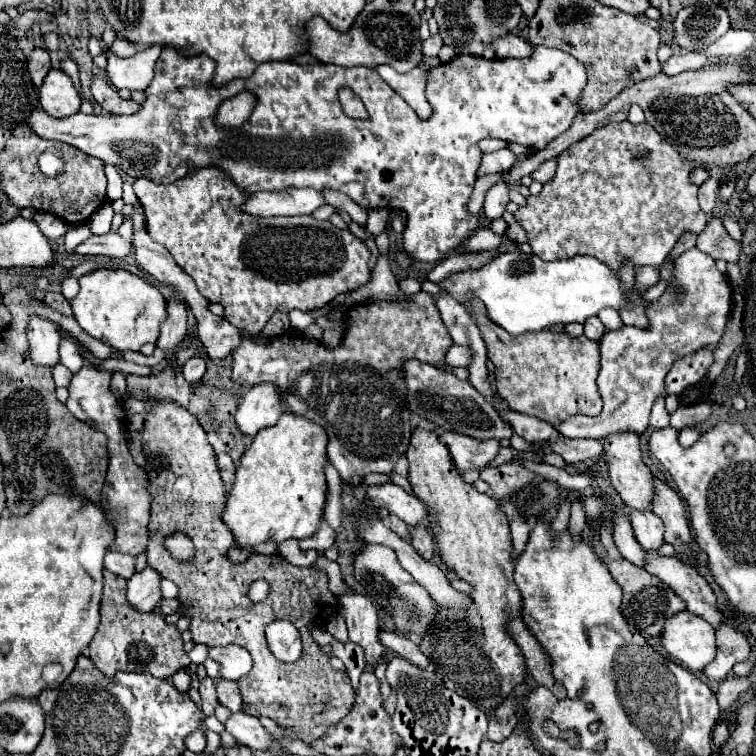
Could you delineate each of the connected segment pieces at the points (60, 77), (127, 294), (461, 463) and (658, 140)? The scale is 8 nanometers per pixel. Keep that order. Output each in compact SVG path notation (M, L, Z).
M52 68L40 86L40 104L54 118L66 118L80 110L80 96L72 80L58 68Z
M94 270L90 274L84 274L80 280L80 292L72 298L72 316L80 324L82 330L86 330L92 338L102 340L104 344L116 348L116 350L140 350L146 342L158 340L158 328L166 320L166 300L146 280L142 280L136 274L130 274L126 270Z
M438 432L438 438L448 446L450 458L458 472L486 468L500 450L498 440L476 440L456 432Z
M628 120L624 122L608 122L606 126L602 128L596 128L590 136L582 138L580 142L572 144L568 150L564 150L564 154L558 156L558 168L556 168L556 174L550 182L544 184L542 192L538 196L530 196L528 198L528 204L522 206L514 216L516 220L522 224L522 228L526 230L528 234L528 244L532 246L532 252L538 254L540 258L544 260L564 260L564 258L572 258L572 256L594 256L598 258L600 262L604 262L606 266L610 266L610 270L614 274L620 272L622 264L624 262L632 262L636 266L660 266L664 262L664 258L670 254L670 250L674 248L676 240L684 234L684 232L694 232L694 234L700 234L700 230L704 230L708 218L706 214L700 210L698 206L698 198L696 198L696 192L698 192L698 186L690 182L690 172L696 170L696 168L706 168L710 170L712 164L700 164L700 162L692 162L688 158L684 158L676 146L672 146L670 142L666 142L652 126L648 126L648 122L642 122L642 124L630 124Z

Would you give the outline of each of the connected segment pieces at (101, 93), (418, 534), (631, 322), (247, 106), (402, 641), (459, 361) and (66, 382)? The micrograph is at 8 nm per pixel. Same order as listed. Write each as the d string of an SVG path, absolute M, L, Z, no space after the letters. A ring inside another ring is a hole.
M106 78L92 80L92 96L110 114L132 114L138 110L138 104L132 100L122 100L118 92L112 86L108 86Z
M408 526L408 532L410 532L410 544L412 544L412 548L424 560L432 560L432 556L434 556L434 542L432 542L430 530L424 528L424 526Z
M632 294L630 298L632 298L632 310L630 308L620 310L622 322L628 324L628 326L640 326L640 328L648 326L648 318L646 318L646 314L642 310L642 300L636 294Z
M238 94L230 100L226 100L224 106L220 106L218 124L220 126L236 126L236 124L244 122L244 118L252 110L252 102L256 102L256 98L252 98L252 94L242 94L242 96Z
M380 630L378 638L396 656L400 656L400 658L404 658L404 660L408 660L408 662L412 662L412 664L416 664L420 668L426 668L426 666L432 664L432 662L428 662L428 658L424 658L424 654L420 654L420 648L412 640L404 638L402 634L398 634L394 630Z
M452 344L450 350L448 350L448 354L444 356L444 360L450 366L464 366L466 368L468 366L468 350L464 350L462 346Z
M64 364L56 366L56 370L52 370L52 374L54 374L54 380L56 380L56 386L64 386L64 388L68 388L68 386L70 386L72 372L70 372Z

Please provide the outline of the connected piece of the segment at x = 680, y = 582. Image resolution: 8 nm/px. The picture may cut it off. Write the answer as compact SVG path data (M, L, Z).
M648 552L646 570L664 580L664 584L686 602L686 608L692 614L702 616L714 628L726 622L710 584L688 562L680 562L676 556L658 556L658 552Z

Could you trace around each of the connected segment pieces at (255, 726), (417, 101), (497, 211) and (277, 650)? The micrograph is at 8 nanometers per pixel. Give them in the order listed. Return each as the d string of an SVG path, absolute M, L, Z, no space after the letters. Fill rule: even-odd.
M244 712L230 714L228 720L224 722L224 728L226 728L226 732L230 732L236 738L236 742L248 746L250 750L270 752L274 746L274 738L264 730L260 720L254 716L248 716Z
M378 66L376 72L410 104L410 108L418 114L420 120L428 120L432 116L432 106L426 100L428 70L416 68L408 74L400 74L390 66Z
M494 184L488 194L486 194L486 202L484 202L484 214L488 220L496 220L506 212L506 204L510 202L508 196L508 184Z
M276 620L266 626L268 646L284 662L296 662L300 658L300 632L288 620Z

